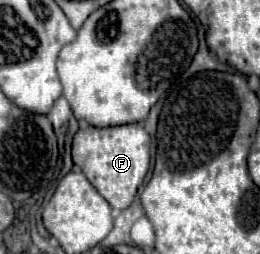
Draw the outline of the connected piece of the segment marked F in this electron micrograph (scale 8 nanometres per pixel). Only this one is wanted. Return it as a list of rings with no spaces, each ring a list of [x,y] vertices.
[[[141,123],[123,127],[85,127],[73,137],[73,163],[83,171],[91,185],[115,209],[125,209],[143,183],[149,169],[149,133]]]

